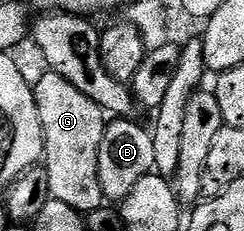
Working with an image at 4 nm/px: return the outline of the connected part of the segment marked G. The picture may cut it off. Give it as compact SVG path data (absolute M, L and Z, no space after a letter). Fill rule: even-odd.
M50 71L34 82L35 102L43 128L43 155L54 200L73 207L81 215L97 211L105 204L97 175L101 139L107 130L108 118L103 108L89 95L77 91L69 79Z

